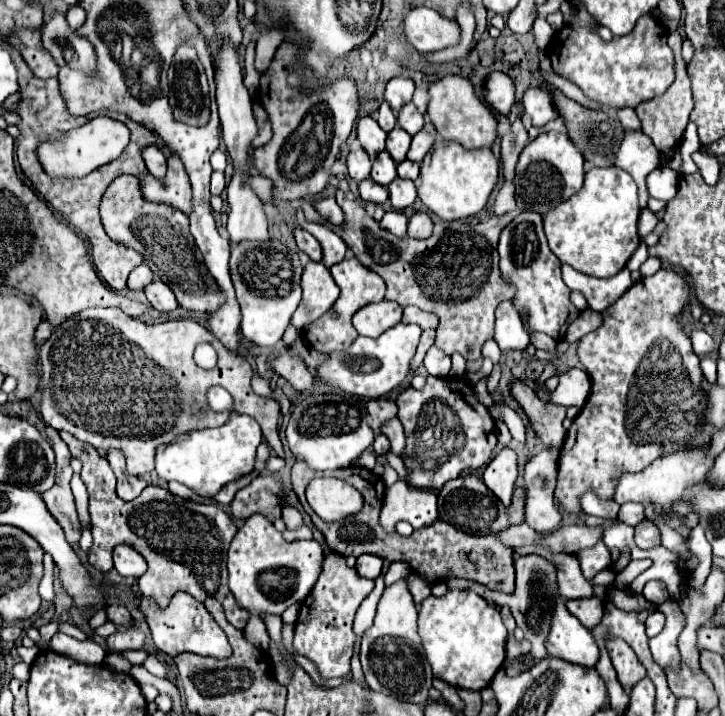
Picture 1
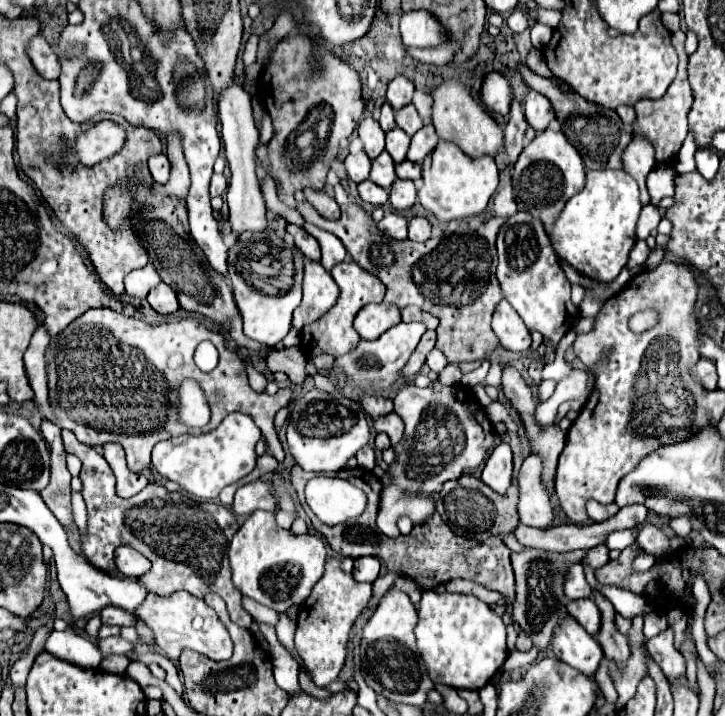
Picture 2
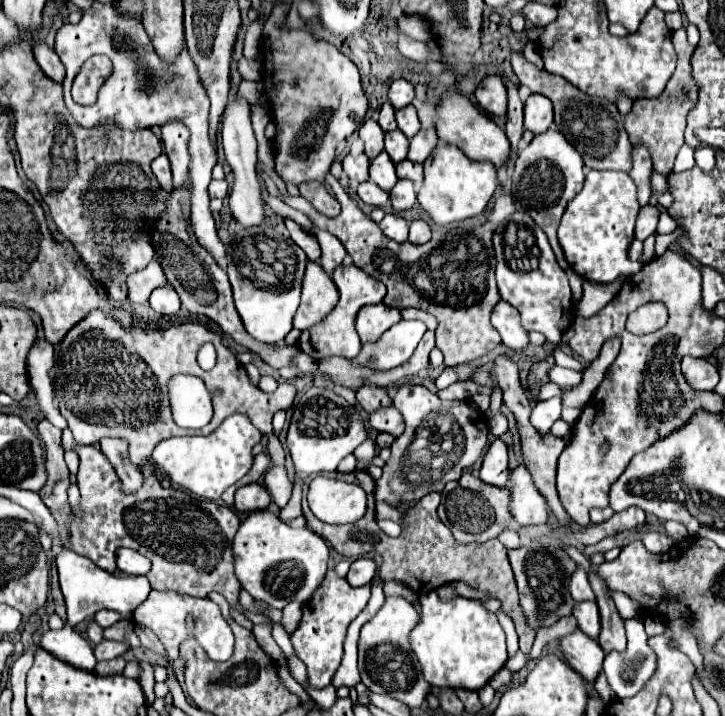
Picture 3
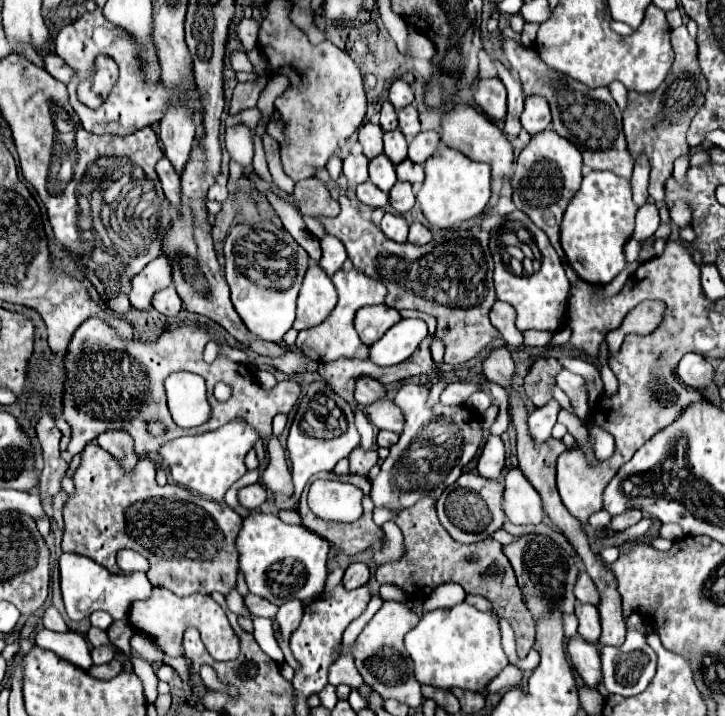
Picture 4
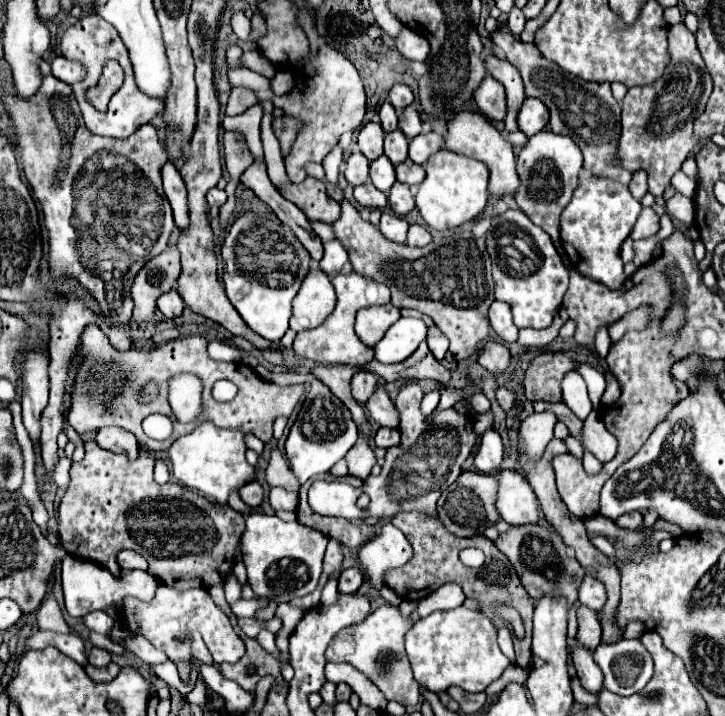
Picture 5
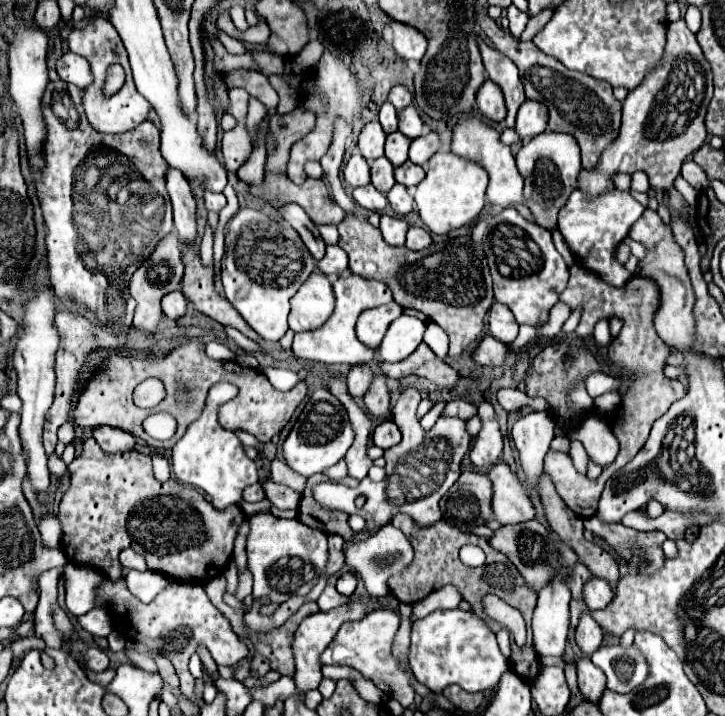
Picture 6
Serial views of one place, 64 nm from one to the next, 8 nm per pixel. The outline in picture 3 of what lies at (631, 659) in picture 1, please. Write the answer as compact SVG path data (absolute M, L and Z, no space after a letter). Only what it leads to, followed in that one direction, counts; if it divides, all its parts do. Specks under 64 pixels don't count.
M590 570L590 584L596 594L596 604L600 608L600 622L602 632L598 636L598 644L604 652L624 652L626 650L626 634L624 634L624 620L620 618L610 594L608 586L596 576L596 570Z

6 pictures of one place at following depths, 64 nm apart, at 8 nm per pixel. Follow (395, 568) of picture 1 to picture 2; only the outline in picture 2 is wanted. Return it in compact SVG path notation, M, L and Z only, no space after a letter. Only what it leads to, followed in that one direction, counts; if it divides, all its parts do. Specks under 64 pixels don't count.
M390 570L388 574L380 576L380 578L374 582L374 596L376 596L376 600L382 598L382 594L394 584L396 578L400 578L400 572L398 572L398 570Z

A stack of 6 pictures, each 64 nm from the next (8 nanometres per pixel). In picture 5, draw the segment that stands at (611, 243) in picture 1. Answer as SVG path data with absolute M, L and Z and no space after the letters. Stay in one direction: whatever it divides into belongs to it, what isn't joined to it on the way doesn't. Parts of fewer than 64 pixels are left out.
M606 176L586 178L574 192L570 204L564 208L560 218L560 238L574 268L608 288L618 288L624 282L624 262L620 258L620 246L630 236L634 222L642 210L626 184L620 184Z

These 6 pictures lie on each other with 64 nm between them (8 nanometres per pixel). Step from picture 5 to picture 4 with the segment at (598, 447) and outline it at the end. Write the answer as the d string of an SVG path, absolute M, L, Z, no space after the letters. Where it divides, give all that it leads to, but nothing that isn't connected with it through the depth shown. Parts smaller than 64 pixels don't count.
M587 424L587 428L593 444L595 457L598 460L606 460L612 456L615 450L613 436L603 428L596 428L596 426L591 426L591 424Z

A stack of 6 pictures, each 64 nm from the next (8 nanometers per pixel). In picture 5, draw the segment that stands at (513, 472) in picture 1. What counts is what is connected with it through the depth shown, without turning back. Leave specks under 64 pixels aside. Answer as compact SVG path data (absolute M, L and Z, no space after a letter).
M488 430L482 434L480 448L474 456L474 466L482 474L496 474L500 470L500 462L504 456L504 446L502 438L496 430Z

